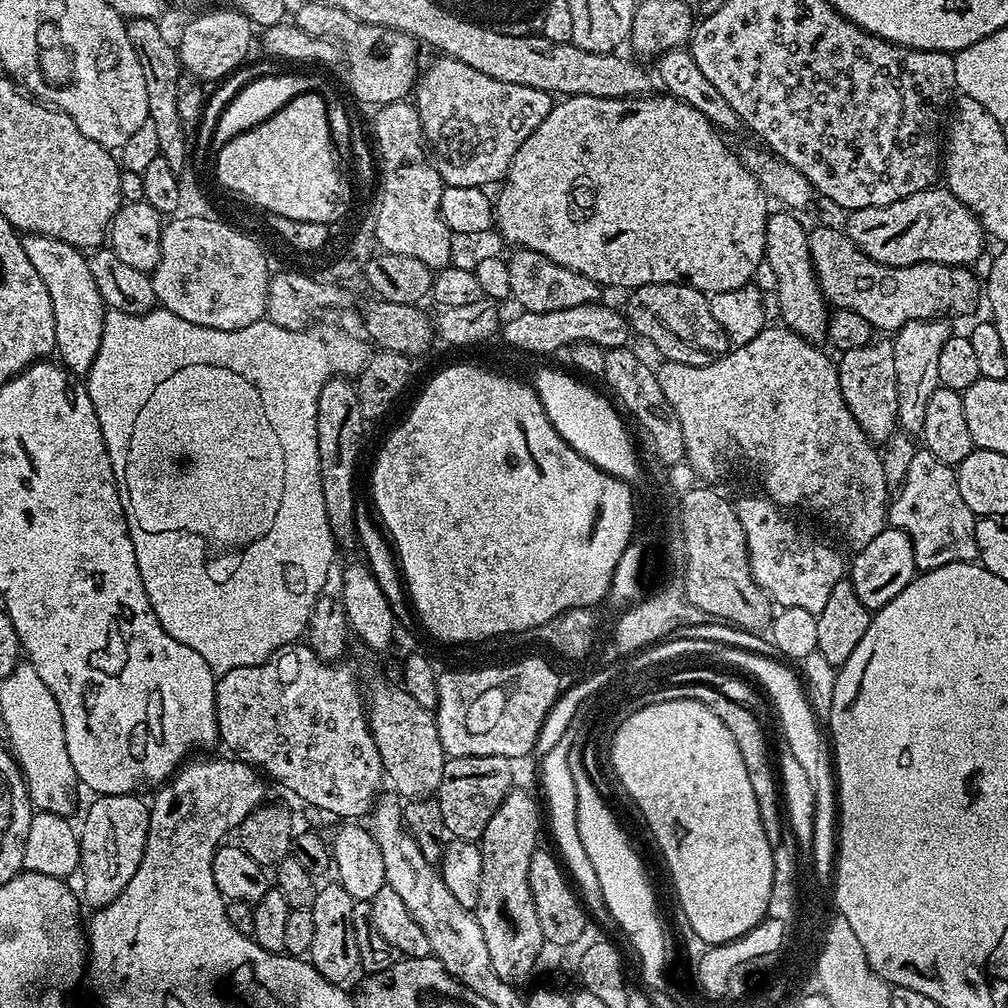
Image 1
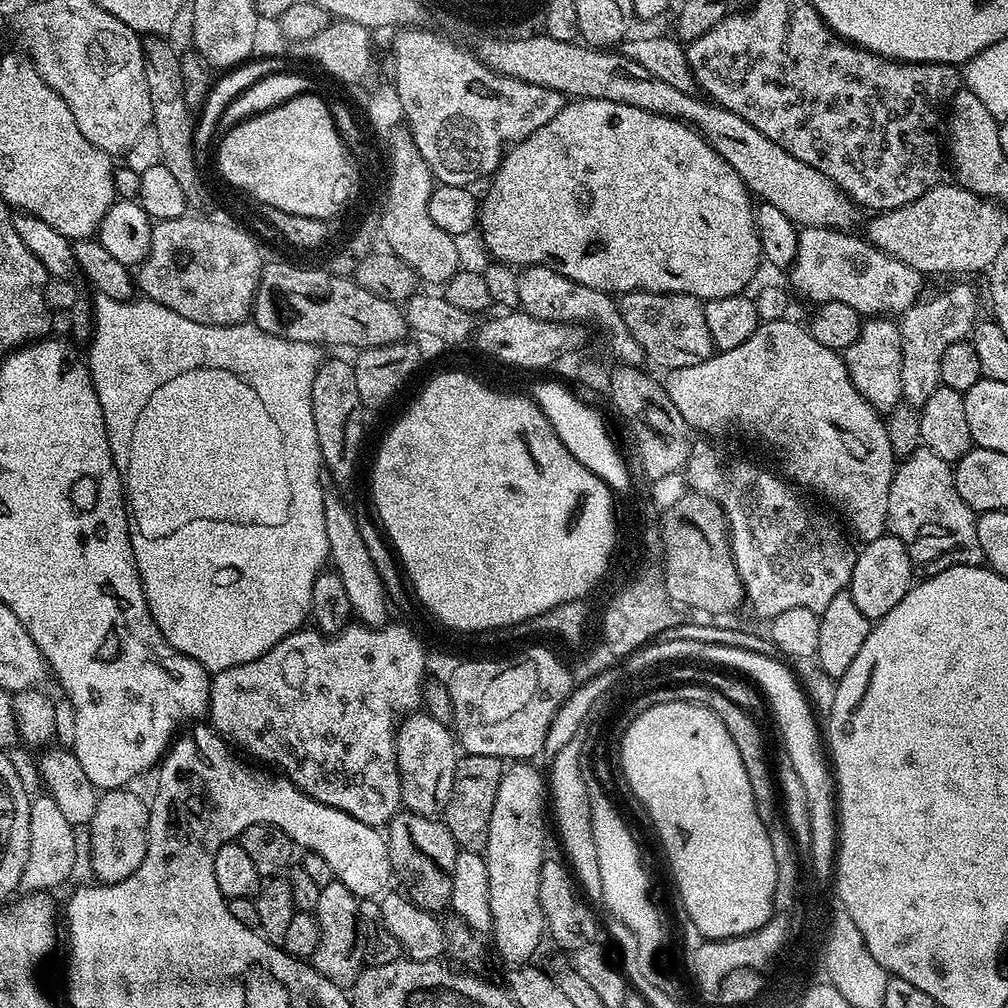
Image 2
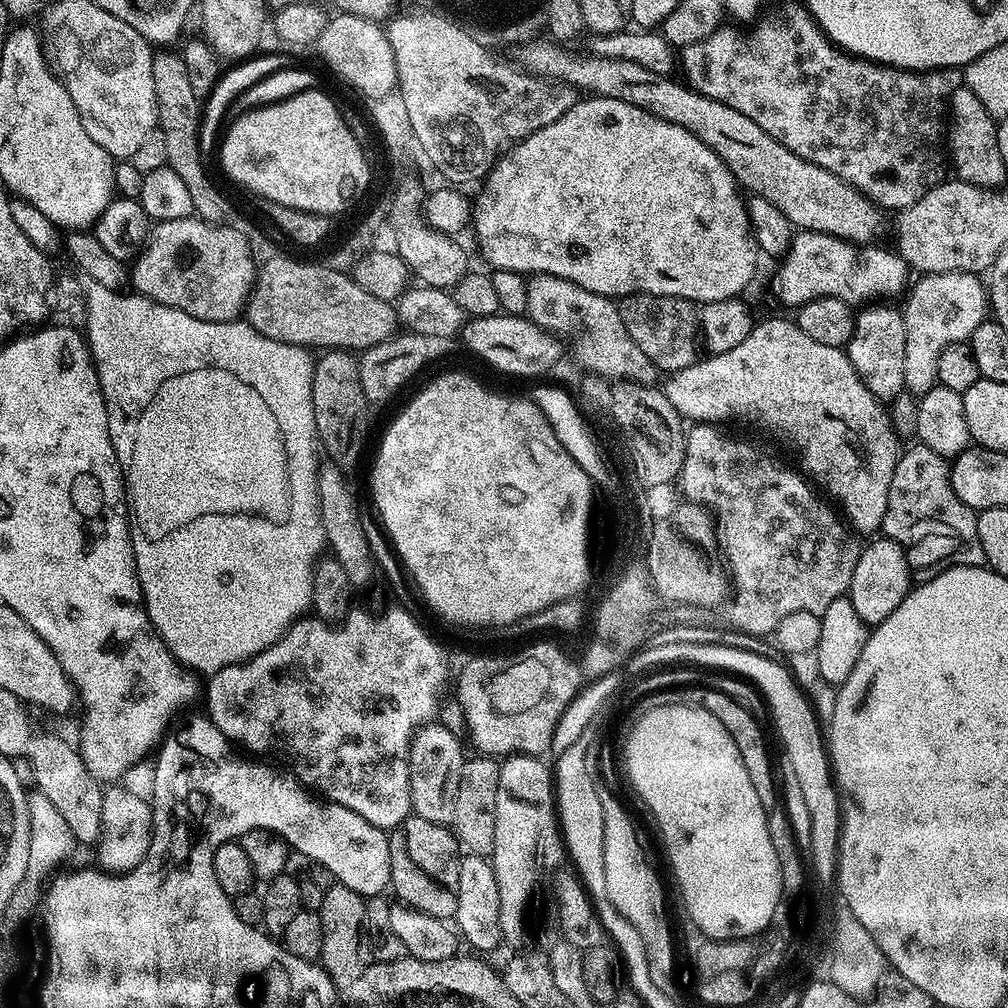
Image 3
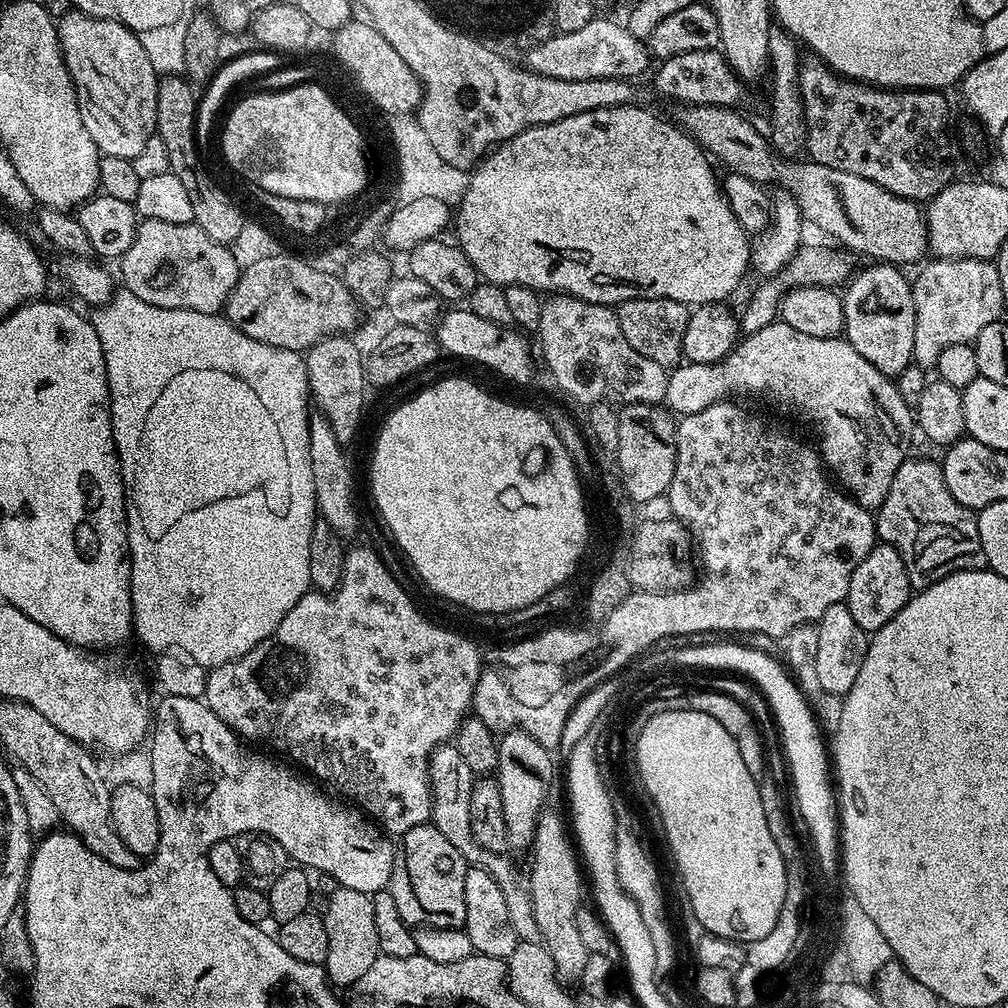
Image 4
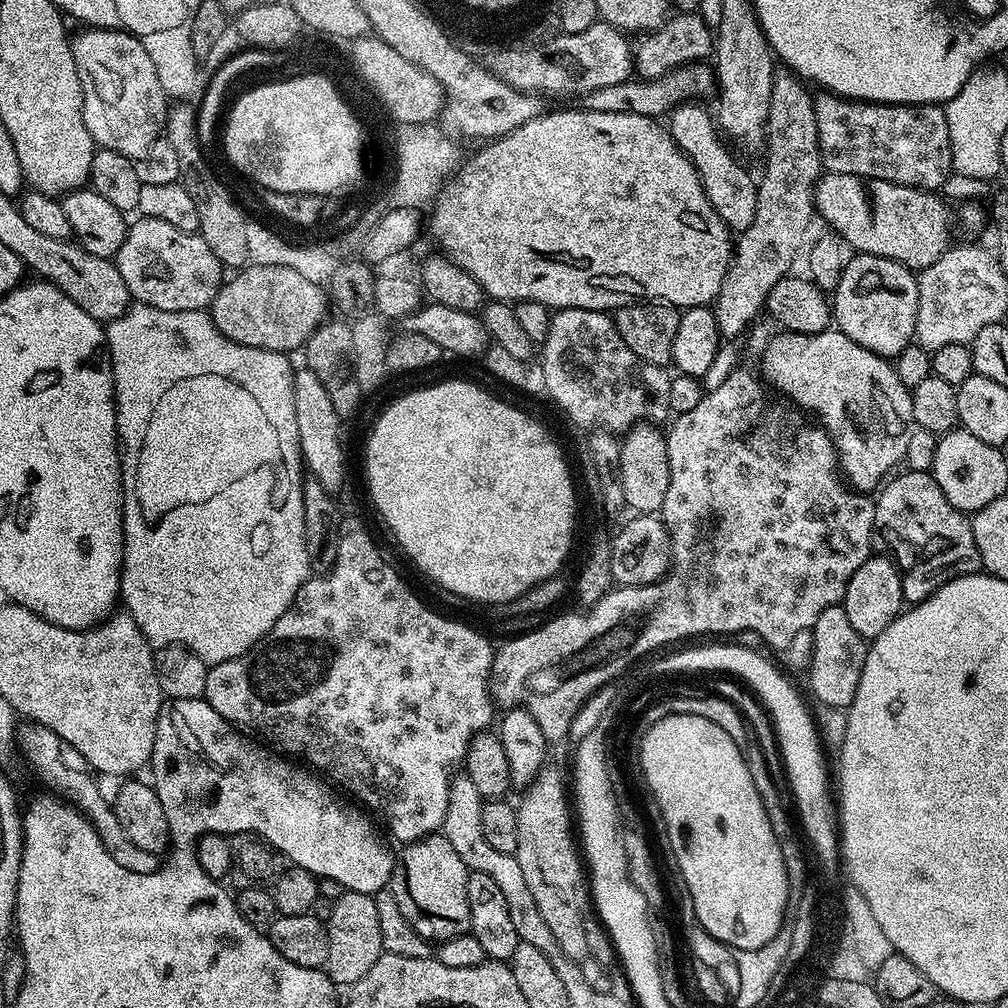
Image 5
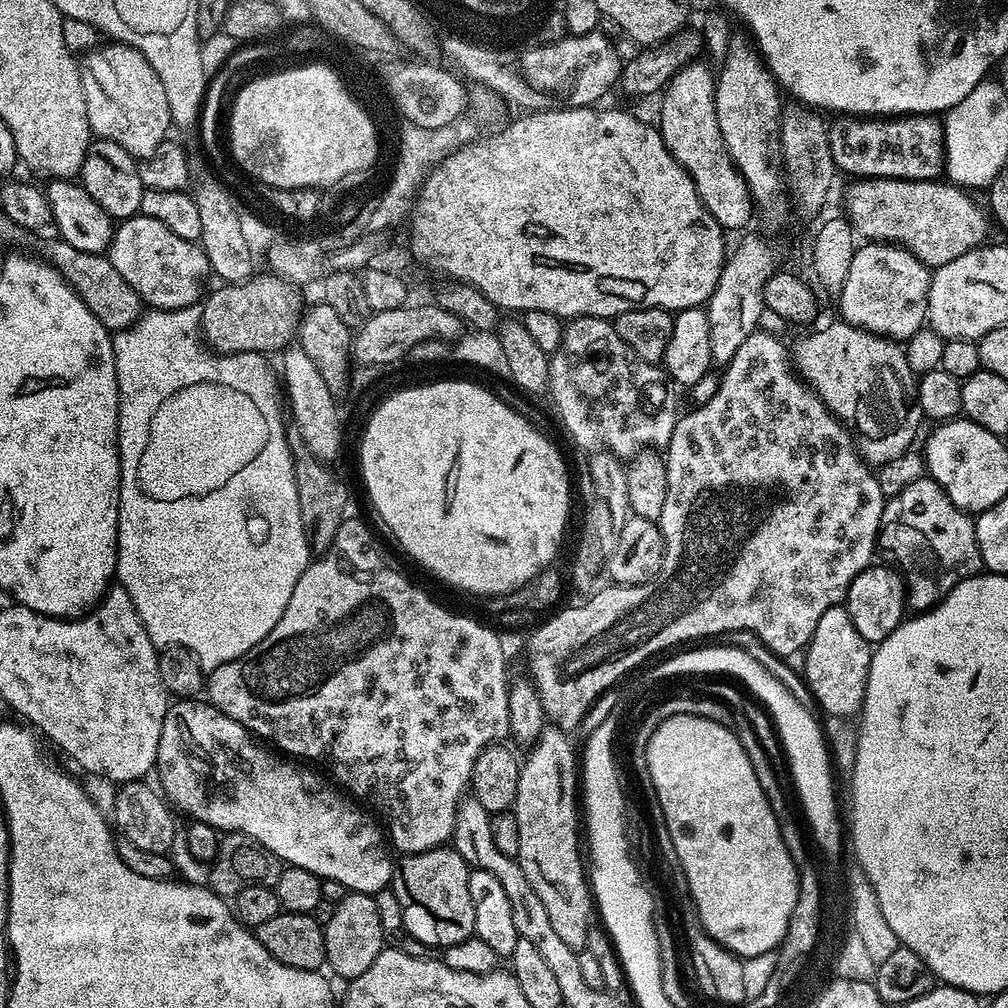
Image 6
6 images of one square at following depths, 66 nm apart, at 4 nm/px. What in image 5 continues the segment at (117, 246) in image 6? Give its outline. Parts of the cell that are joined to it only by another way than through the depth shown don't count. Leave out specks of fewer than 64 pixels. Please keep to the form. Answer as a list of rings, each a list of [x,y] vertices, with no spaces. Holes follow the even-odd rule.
[[[140,216],[129,223],[128,233],[122,246],[116,251],[114,263],[118,274],[122,274],[126,281],[133,301],[148,304],[158,310],[198,312],[207,309],[222,283],[222,265],[199,234],[183,232],[170,226],[170,222],[158,222],[158,218],[149,216]]]

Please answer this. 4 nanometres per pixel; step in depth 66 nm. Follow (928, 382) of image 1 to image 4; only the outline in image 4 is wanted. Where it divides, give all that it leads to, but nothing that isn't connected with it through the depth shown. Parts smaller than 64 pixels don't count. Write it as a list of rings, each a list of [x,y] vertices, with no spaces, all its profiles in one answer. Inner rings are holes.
[[[929,259],[929,264],[911,281],[912,297],[914,298],[914,354],[913,361],[925,370],[935,369],[938,354],[946,350],[946,346],[954,346],[954,342],[963,344],[975,341],[978,330],[990,326],[990,322],[1001,319],[1005,314],[1006,301],[1002,298],[1002,282],[998,282],[998,270],[992,260],[961,260]]]

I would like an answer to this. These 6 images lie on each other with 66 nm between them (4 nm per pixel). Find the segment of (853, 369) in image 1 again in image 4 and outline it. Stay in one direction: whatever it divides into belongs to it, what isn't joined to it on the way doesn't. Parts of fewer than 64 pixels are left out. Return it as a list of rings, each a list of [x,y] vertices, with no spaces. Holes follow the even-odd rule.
[[[872,262],[855,273],[847,281],[843,289],[844,297],[844,330],[843,335],[870,362],[870,366],[877,368],[882,374],[890,377],[897,377],[902,374],[912,363],[914,354],[914,298],[912,297],[912,286],[909,277],[904,277],[899,267],[894,264],[885,264],[883,262]]]

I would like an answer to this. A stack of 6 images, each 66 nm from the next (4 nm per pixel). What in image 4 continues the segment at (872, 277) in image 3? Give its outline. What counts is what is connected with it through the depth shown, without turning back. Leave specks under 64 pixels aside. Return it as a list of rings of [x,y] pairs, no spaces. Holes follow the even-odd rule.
[[[801,246],[780,272],[771,278],[761,279],[761,284],[753,290],[752,297],[749,298],[748,305],[744,308],[744,313],[742,311],[739,313],[738,319],[741,333],[757,332],[762,330],[762,326],[773,323],[778,316],[780,297],[792,288],[806,286],[807,284],[822,286],[823,288],[836,288],[843,285],[853,275],[853,257],[843,247],[831,247],[807,248],[807,246]]]

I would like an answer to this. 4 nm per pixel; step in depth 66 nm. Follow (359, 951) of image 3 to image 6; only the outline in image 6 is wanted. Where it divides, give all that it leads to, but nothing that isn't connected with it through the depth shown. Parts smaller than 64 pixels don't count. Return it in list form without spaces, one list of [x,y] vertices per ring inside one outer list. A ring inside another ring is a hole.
[[[347,891],[345,897],[336,902],[331,921],[323,925],[323,930],[327,967],[332,967],[344,982],[351,982],[366,970],[370,970],[370,962],[374,962],[374,958],[378,958],[378,954],[386,947],[382,918],[378,918],[376,897],[367,892]]]

